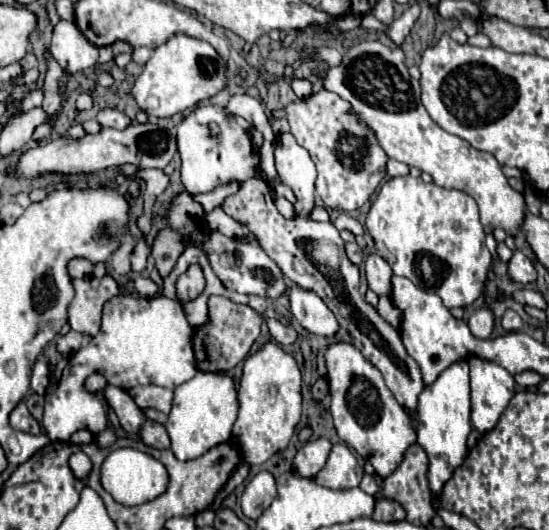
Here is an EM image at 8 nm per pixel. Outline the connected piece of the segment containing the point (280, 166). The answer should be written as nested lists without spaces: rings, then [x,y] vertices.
[[[290,132],[276,136],[276,172],[282,184],[290,186],[296,194],[296,216],[308,218],[314,208],[314,182],[316,182],[316,166],[310,154],[296,142]]]

